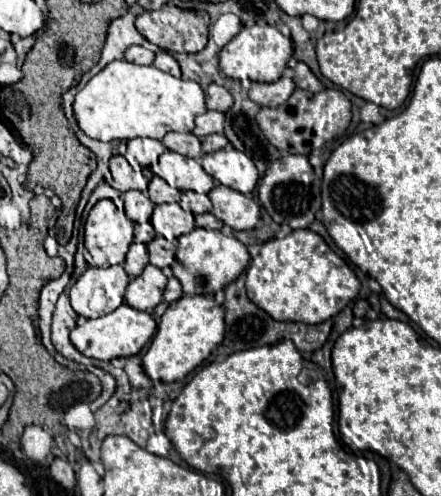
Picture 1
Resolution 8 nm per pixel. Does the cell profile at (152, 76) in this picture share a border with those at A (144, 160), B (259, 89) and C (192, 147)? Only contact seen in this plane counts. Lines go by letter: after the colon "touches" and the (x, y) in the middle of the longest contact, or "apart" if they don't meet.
A: touches (145, 136)
B: apart
C: touches (177, 132)

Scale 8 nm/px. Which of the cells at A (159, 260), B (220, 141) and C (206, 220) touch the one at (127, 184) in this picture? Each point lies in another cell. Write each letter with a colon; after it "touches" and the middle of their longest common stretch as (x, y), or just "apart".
A: apart
B: apart
C: apart

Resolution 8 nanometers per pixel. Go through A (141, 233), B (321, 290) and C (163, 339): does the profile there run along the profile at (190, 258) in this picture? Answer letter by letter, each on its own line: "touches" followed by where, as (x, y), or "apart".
A: apart
B: touches (248, 262)
C: touches (200, 294)

